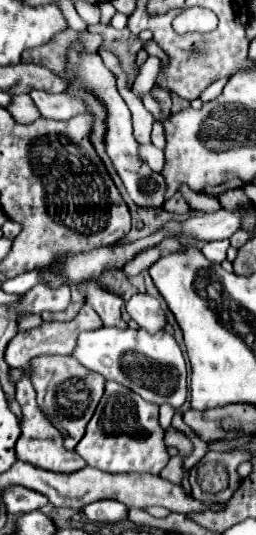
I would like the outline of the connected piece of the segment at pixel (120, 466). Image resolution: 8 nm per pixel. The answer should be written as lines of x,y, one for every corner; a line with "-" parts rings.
106,382
104,396
88,422
86,434
78,442
76,452
86,460
88,466
102,472
160,474
170,460
164,446
164,430
158,424
158,406
148,404
142,396
120,386
118,382

